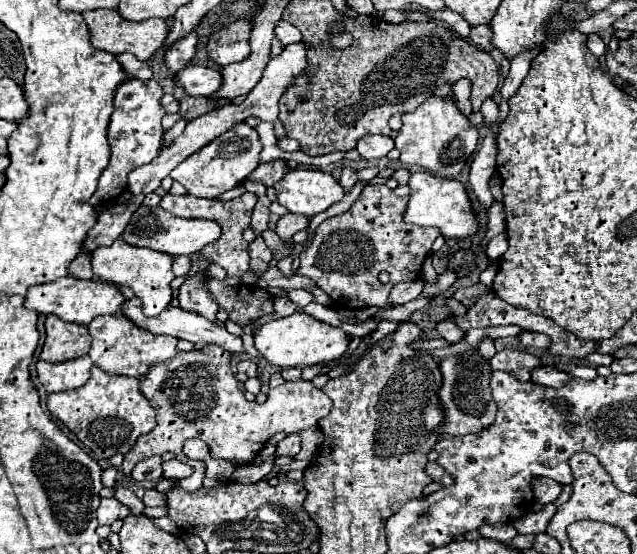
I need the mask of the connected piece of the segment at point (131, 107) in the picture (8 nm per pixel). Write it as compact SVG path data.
M131 78L117 86L115 96L113 96L115 110L111 114L109 132L107 132L109 146L111 146L111 160L107 168L103 170L103 174L99 176L97 190L89 200L93 206L101 206L121 196L121 192L127 188L127 174L135 170L137 166L149 164L151 160L159 156L161 146L163 146L163 128L161 128L163 110L159 106L161 96L163 96L163 90L153 78L151 80Z

